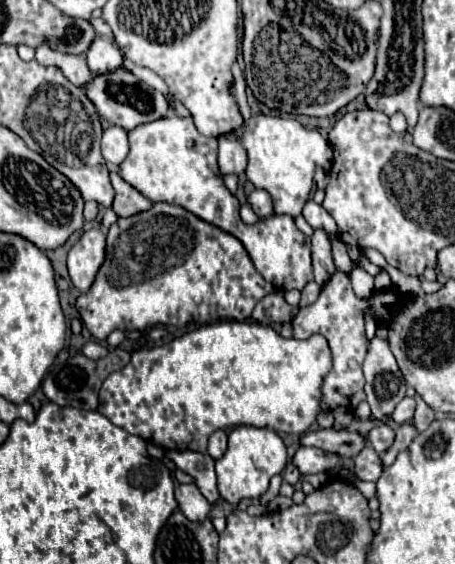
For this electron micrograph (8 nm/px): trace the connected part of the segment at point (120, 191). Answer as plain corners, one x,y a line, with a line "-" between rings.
110,172
110,180
114,186
114,202
112,202
112,210
118,216
132,216
140,210
148,210
148,206
152,206
152,202
142,196
136,188
132,188
128,182
124,182
116,172

